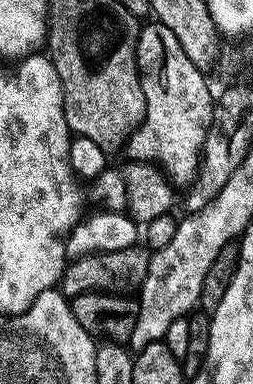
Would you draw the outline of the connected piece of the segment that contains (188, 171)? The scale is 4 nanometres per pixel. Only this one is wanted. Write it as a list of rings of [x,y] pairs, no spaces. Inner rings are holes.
[[[156,21],[140,28],[137,70],[140,78],[145,78],[145,119],[129,139],[128,158],[160,167],[174,188],[192,188],[203,158],[207,133],[213,124],[215,95],[209,92],[209,83],[205,80],[208,78],[198,67],[191,65],[175,33],[171,33],[167,25]],[[160,111],[165,115],[157,115]]]

